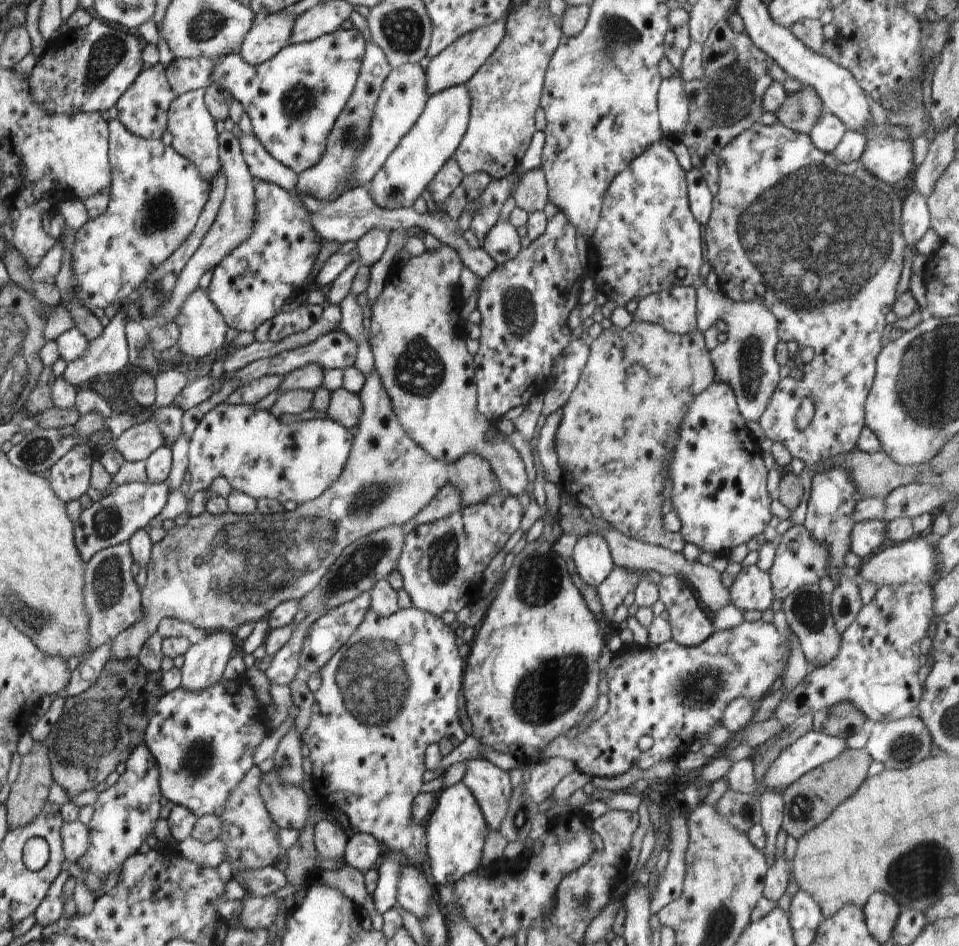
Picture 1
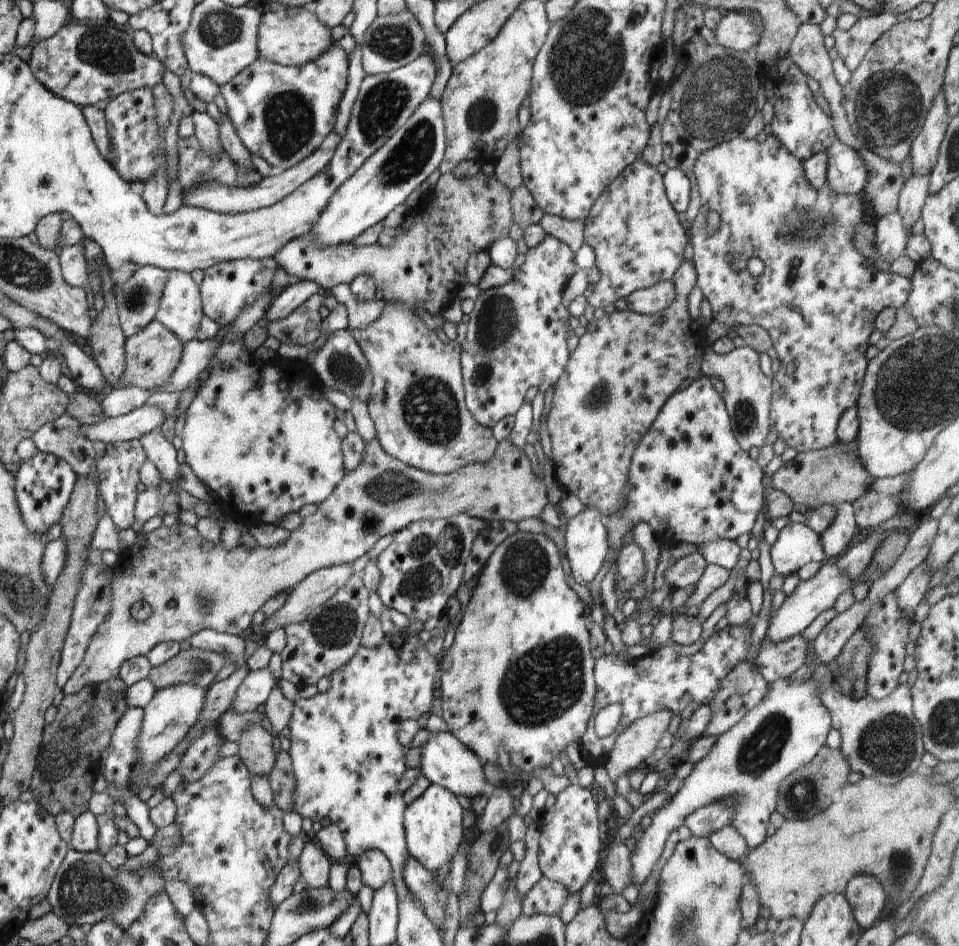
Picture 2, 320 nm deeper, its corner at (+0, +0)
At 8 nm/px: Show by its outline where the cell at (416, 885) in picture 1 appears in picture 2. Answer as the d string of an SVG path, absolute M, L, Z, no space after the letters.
M367 850L352 862L360 869L363 884L373 891L390 881L391 864L381 850Z

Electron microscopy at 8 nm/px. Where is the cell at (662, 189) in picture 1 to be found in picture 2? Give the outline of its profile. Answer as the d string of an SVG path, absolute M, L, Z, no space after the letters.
M638 159L622 170L594 201L583 220L582 240L593 248L600 271L600 280L583 292L589 306L597 309L658 281L670 281L686 260L683 252L689 237L668 200L663 176L656 167Z

